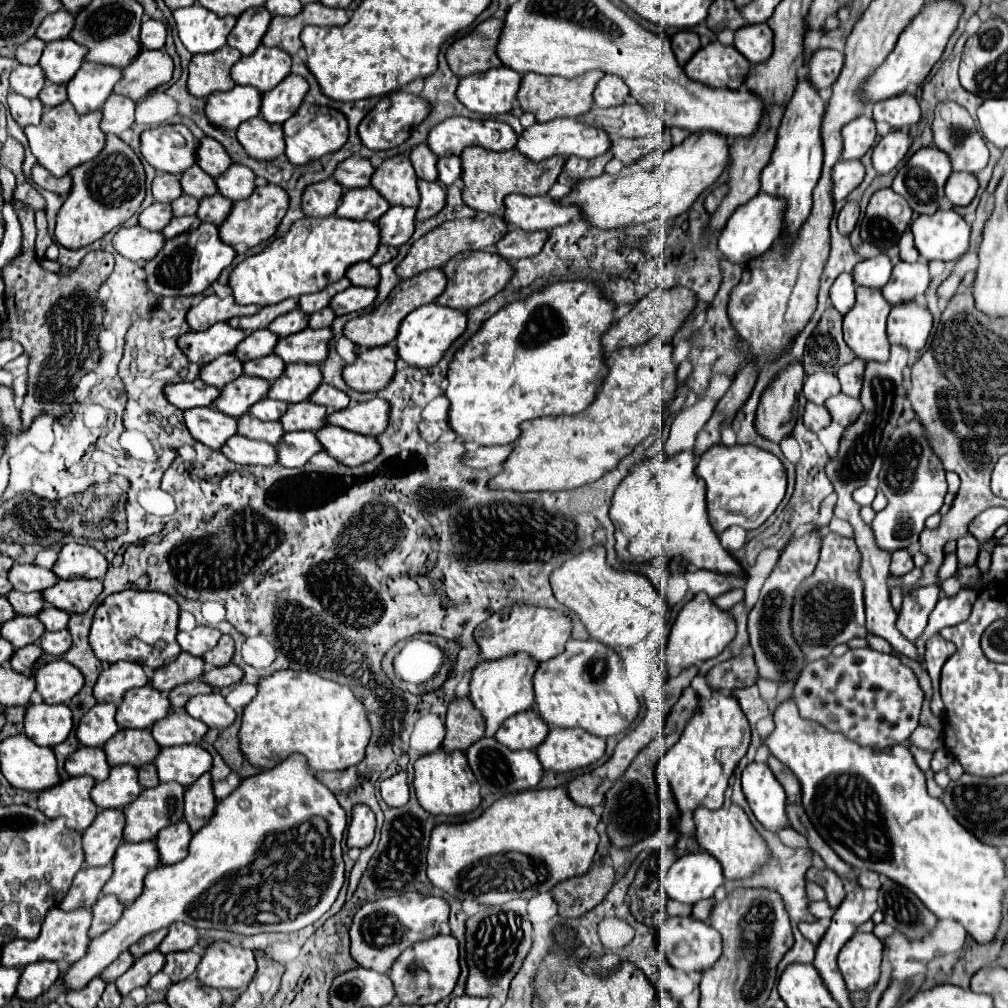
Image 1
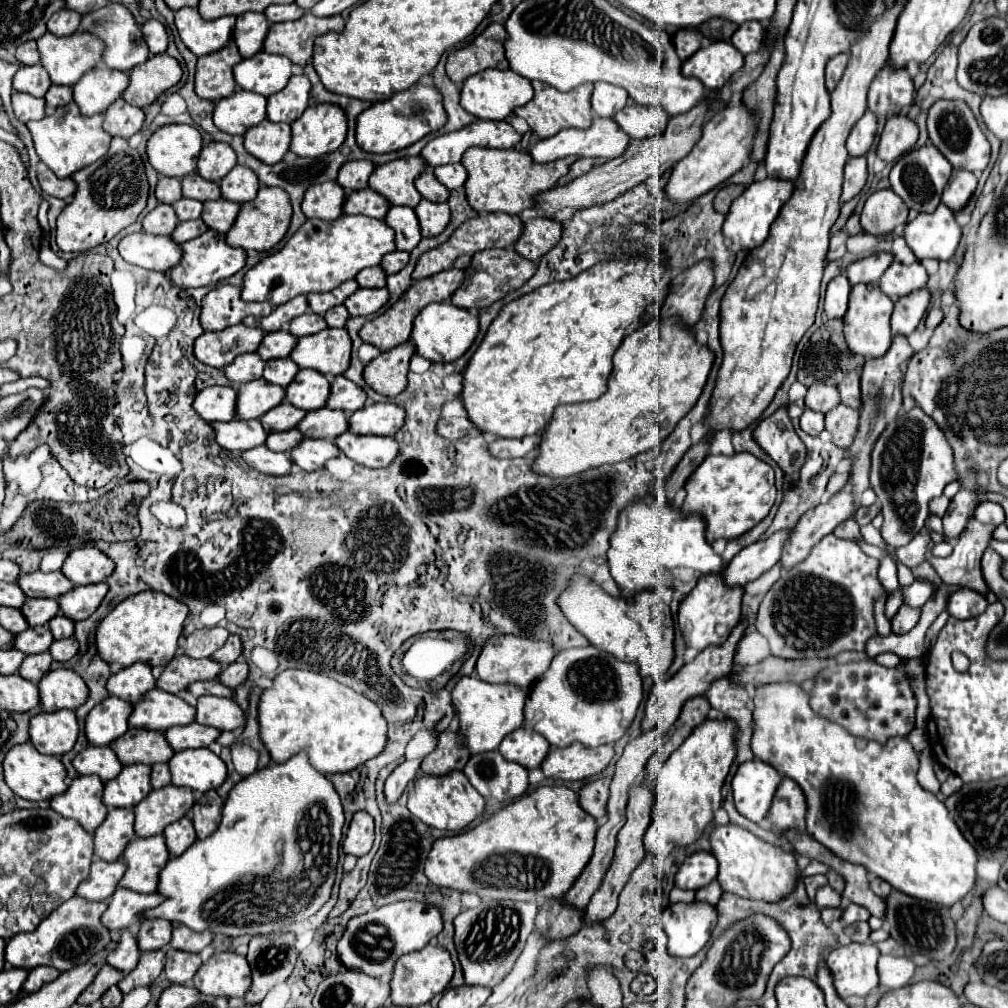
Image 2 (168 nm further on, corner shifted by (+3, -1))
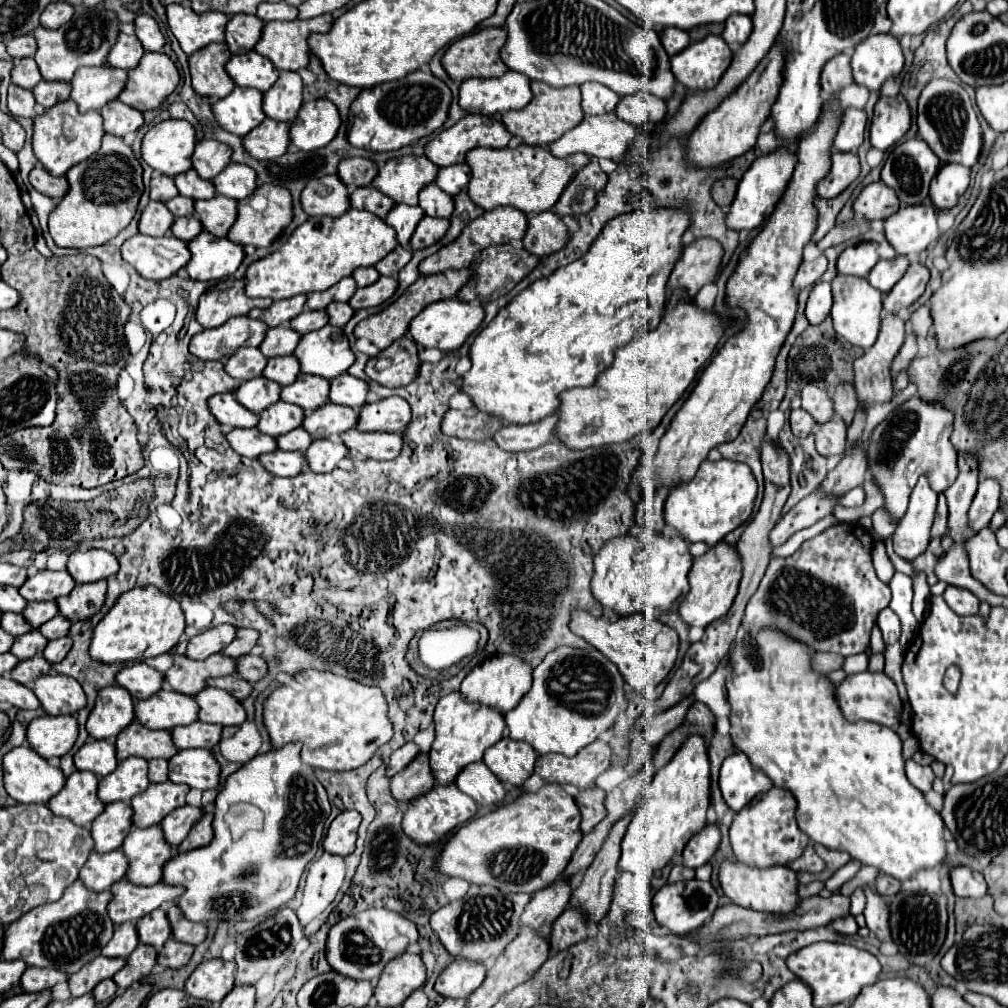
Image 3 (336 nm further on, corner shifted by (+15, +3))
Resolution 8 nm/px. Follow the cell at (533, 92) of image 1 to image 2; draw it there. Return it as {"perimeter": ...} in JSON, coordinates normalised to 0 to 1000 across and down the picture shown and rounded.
{"perimeter":[[[529,81],[529,89],[531,95],[525,103],[517,105],[511,109],[511,113],[519,119],[523,119],[525,127],[529,133],[533,133],[533,137],[545,137],[553,131],[557,131],[559,127],[574,127],[580,129],[586,125],[588,115],[586,115],[586,91],[588,91],[588,83],[576,83],[566,91],[555,91],[549,85],[543,85],[539,81]]]}

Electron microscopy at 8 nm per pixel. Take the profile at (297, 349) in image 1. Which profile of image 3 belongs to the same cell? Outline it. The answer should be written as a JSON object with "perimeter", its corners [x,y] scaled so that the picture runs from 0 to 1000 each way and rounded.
{"perimeter":[[[328,321],[299,333],[291,353],[297,357],[299,369],[320,373],[324,377],[344,369],[352,359],[344,333],[336,323]]]}

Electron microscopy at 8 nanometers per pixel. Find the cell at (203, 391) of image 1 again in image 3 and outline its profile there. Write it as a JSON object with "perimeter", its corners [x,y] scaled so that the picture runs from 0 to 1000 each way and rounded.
{"perimeter":[[[223,389],[223,391],[211,391],[209,395],[205,395],[205,403],[207,403],[207,409],[215,415],[217,421],[223,421],[223,423],[243,423],[243,425],[249,425],[249,423],[255,423],[255,411],[243,407],[229,389]]]}

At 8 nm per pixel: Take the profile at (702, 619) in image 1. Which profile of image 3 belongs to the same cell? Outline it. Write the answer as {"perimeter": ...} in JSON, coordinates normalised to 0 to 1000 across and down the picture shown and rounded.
{"perimeter":[[[719,538],[709,540],[701,550],[691,552],[688,556],[688,562],[684,565],[684,581],[686,583],[676,593],[672,609],[684,621],[701,623],[705,617],[717,613],[721,609],[721,605],[725,603],[725,599],[731,591],[733,575],[735,575],[735,556],[733,556],[731,546]]]}

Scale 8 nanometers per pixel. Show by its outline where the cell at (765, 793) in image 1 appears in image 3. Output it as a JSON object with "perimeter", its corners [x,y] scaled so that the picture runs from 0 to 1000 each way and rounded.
{"perimeter":[[[737,746],[719,752],[713,770],[715,788],[727,806],[733,806],[751,788],[763,784],[767,776],[761,768],[751,764]]]}

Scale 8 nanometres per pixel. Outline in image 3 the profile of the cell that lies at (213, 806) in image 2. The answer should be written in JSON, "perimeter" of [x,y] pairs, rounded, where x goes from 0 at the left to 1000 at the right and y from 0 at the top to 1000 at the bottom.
{"perimeter":[[[201,806],[199,813],[193,815],[193,819],[189,821],[188,829],[180,835],[178,843],[184,845],[184,843],[189,843],[189,841],[197,841],[197,839],[203,839],[209,831],[211,831],[211,823],[209,823],[209,813],[211,813],[211,808],[209,806]]]}

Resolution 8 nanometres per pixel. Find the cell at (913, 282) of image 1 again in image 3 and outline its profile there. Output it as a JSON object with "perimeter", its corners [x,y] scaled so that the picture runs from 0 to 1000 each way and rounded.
{"perimeter":[[[888,254],[884,258],[872,258],[862,270],[860,278],[866,286],[880,292],[898,274],[900,266],[902,266],[902,258],[898,254]]]}

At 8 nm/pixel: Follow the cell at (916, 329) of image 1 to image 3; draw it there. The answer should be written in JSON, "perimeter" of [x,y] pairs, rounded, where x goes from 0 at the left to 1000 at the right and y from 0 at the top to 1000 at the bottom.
{"perimeter":[[[904,262],[898,276],[894,276],[894,280],[890,280],[890,284],[878,294],[876,300],[878,310],[890,312],[892,308],[902,306],[918,290],[920,278],[922,278],[922,268],[914,262]]]}

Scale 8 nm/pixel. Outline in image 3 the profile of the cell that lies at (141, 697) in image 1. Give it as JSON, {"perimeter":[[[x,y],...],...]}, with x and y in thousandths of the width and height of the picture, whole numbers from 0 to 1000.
{"perimeter":[[[162,683],[144,694],[134,696],[134,712],[152,724],[170,724],[195,714],[195,696],[189,690]]]}

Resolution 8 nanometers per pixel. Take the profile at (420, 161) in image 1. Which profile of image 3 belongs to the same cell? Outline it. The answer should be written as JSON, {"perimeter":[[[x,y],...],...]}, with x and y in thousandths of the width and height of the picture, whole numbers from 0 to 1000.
{"perimeter":[[[424,183],[416,190],[416,204],[426,214],[445,216],[445,212],[449,210],[449,196],[445,192],[441,192],[438,187],[434,187],[432,183]]]}

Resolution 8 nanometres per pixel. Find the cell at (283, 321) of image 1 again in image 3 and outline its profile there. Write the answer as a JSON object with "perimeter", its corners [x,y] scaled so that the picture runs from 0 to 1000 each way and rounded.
{"perimeter":[[[303,306],[295,315],[289,317],[289,325],[301,333],[305,329],[311,329],[314,325],[320,325],[324,319],[326,319],[326,315],[324,315],[322,308],[316,308],[314,310],[314,308],[305,308]]]}

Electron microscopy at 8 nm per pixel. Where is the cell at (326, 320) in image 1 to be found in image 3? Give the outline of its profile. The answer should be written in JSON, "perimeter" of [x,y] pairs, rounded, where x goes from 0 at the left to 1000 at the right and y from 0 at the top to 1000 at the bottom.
{"perimeter":[[[328,300],[324,304],[324,312],[326,312],[326,321],[330,323],[342,323],[348,313],[350,313],[350,308],[346,302],[338,302],[338,300]]]}

